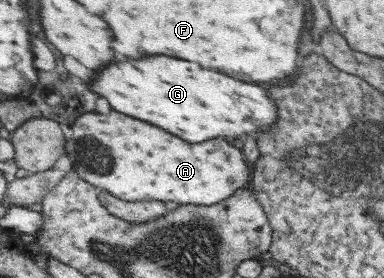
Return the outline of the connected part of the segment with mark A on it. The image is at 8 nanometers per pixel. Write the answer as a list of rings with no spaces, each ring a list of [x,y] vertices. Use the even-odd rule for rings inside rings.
[[[109,111],[107,115],[101,113],[83,113],[70,125],[71,137],[65,140],[65,153],[72,163],[75,174],[94,188],[102,189],[110,196],[123,201],[175,201],[181,205],[213,205],[221,199],[227,199],[237,187],[241,187],[247,177],[249,169],[241,159],[241,151],[231,147],[223,139],[211,139],[207,143],[185,143],[179,137],[165,133],[145,121],[137,121],[133,117],[125,117],[121,113]]]

